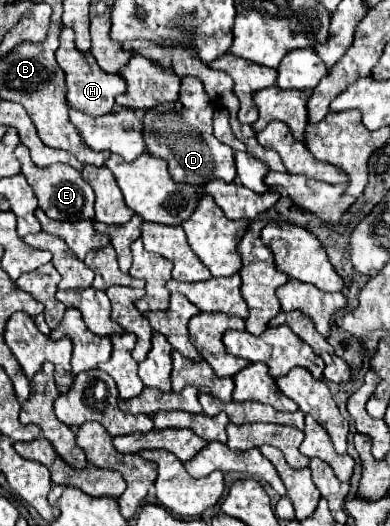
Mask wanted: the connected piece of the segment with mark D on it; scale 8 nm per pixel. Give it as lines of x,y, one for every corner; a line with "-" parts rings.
184,77
178,103
164,103
144,111
144,139
148,153
168,161
170,175
176,183
190,183
202,187
210,179
234,181
236,161
234,151
220,143
212,133
212,103
202,83
194,77

